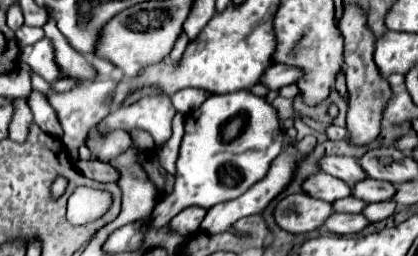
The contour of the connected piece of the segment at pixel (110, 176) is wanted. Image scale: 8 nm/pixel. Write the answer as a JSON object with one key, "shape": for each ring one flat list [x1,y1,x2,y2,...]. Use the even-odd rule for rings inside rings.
{"shape":[[97,159,90,161,79,160,76,163,76,167,86,177,96,179,96,181,102,183,116,182,118,181,118,177,120,177,120,173,116,171,114,165,102,163,102,161,98,161]]}

